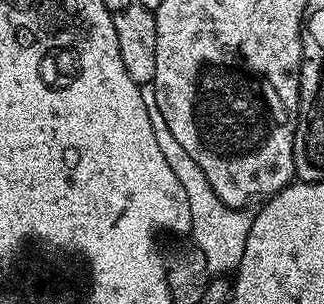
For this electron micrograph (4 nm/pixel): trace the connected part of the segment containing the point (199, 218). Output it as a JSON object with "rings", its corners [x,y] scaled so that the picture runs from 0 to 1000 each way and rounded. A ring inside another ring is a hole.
{"rings":[[[481,365],[463,368],[460,388],[478,457],[491,457],[491,497],[503,497],[503,523],[515,523],[528,563],[540,563],[540,589],[565,602],[565,628],[577,628],[577,668],[590,668],[590,793],[627,839],[636,885],[657,905],[694,905],[704,885],[707,895],[728,888],[762,813],[762,773],[775,760],[784,704],[694,674],[639,595],[639,576],[627,576],[614,556],[614,536],[602,536],[602,523],[565,497],[552,457],[528,444],[515,391],[503,391],[503,378]]]}

